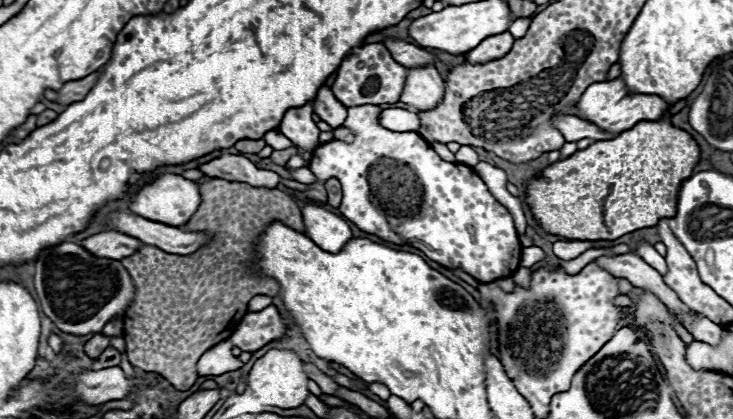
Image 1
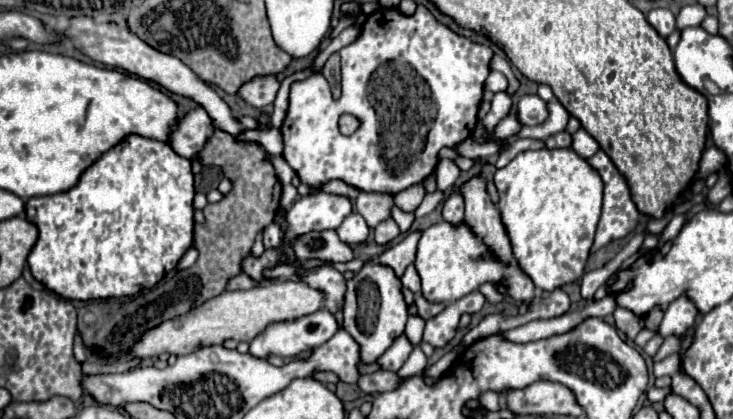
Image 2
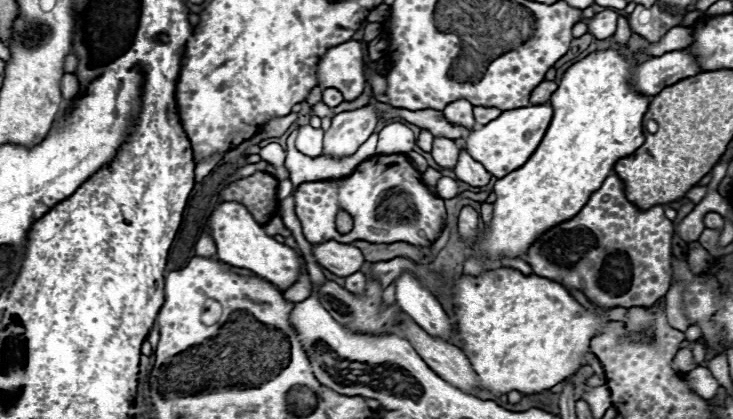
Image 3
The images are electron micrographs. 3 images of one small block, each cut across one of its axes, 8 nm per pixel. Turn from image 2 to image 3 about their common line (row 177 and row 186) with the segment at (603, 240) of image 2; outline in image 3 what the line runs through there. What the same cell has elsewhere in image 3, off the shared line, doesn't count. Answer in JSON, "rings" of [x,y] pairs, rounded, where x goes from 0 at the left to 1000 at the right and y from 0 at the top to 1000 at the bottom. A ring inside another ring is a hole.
{"rings":[[[832,415],[821,444],[805,468],[799,492],[778,525],[769,525],[742,554],[712,611],[712,621],[726,640],[731,659],[748,663],[767,678],[775,697],[797,697],[799,711],[819,735],[862,735],[862,730],[889,730],[900,716],[917,668],[917,530],[906,516],[903,492],[887,501],[873,501],[851,468],[851,439],[840,415]]]}

